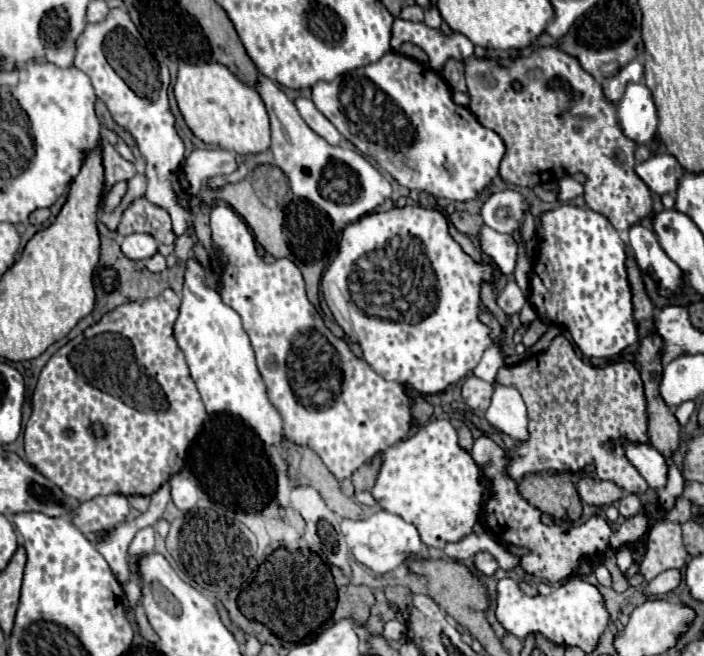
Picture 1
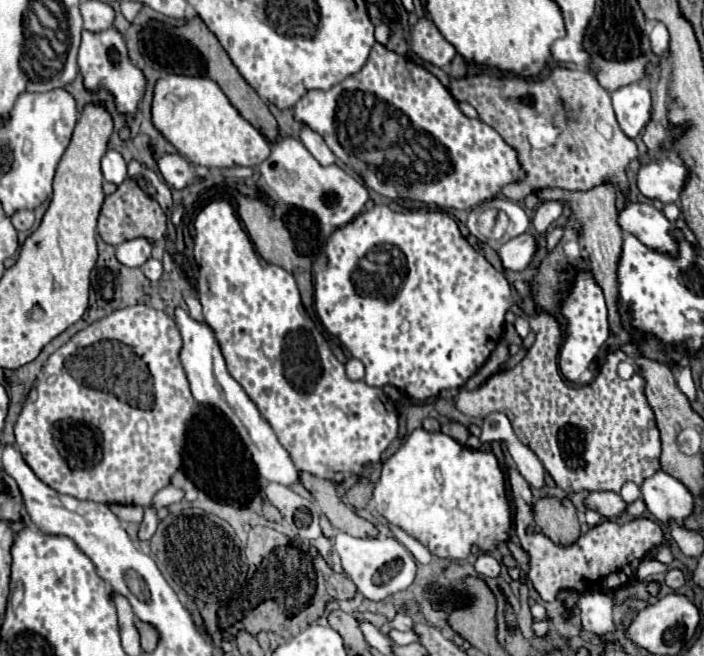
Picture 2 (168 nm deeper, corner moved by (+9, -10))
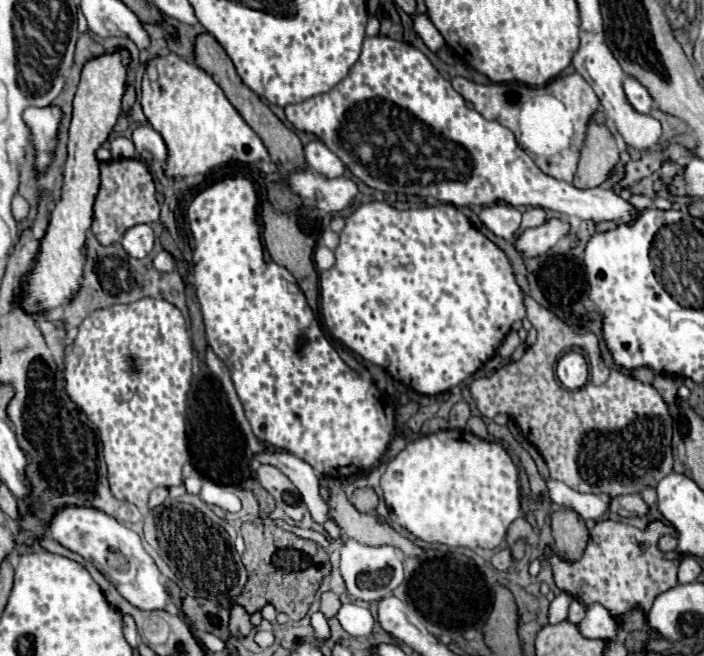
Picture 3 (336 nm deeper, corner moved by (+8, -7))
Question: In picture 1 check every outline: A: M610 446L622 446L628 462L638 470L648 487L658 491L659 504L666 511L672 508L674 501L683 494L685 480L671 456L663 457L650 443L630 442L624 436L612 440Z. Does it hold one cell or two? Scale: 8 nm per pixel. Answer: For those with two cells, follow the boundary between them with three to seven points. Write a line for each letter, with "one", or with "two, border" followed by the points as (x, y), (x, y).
A: two, border (665, 457), (664, 463), (667, 468), (666, 481), (658, 491)

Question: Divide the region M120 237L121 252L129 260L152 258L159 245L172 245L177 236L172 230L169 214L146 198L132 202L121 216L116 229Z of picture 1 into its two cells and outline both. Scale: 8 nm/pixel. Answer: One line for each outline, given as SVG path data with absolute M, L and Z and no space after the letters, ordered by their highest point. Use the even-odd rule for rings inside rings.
M142 197L132 202L121 216L116 229L119 237L132 233L146 233L154 237L159 245L172 245L177 236L172 230L169 214L146 198Z
M132 233L120 238L121 252L129 260L143 260L152 258L158 251L159 242L146 233Z

